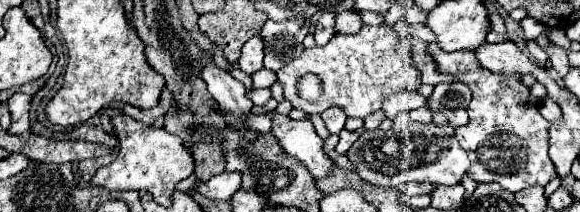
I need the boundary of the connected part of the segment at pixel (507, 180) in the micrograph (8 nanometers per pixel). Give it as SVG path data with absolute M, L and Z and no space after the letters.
M429 44L429 54L443 74L465 82L473 92L469 124L455 128L455 138L471 160L467 176L475 182L499 182L513 194L529 186L547 186L557 176L547 154L551 124L539 114L539 100L519 82L519 74L493 74L491 70L483 70L471 50L445 52L437 44Z

